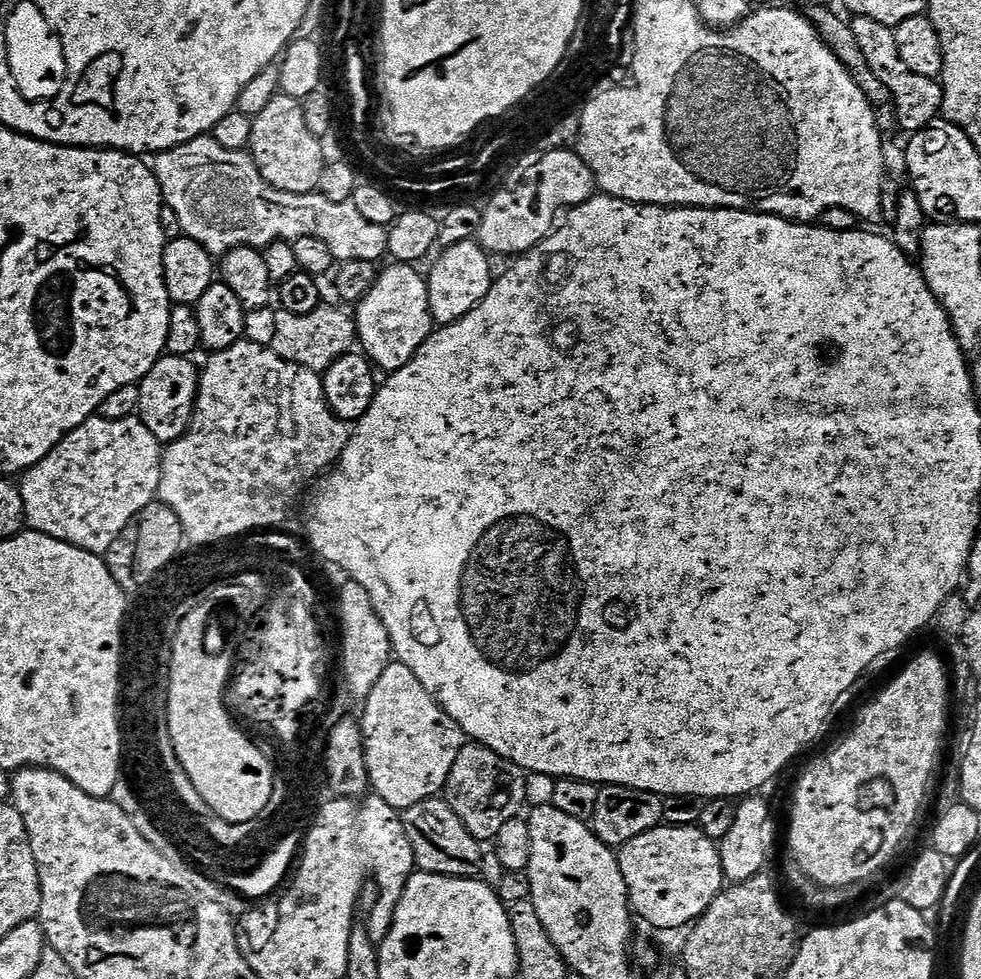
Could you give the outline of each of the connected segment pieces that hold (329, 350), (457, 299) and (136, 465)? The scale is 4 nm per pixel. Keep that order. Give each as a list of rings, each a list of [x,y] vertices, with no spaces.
[[[323,303],[306,315],[277,309],[272,324],[272,338],[268,341],[269,347],[284,361],[306,366],[307,369],[323,374],[337,359],[355,347],[355,317],[346,311],[348,310],[343,307]]]
[[[475,239],[458,242],[440,252],[435,257],[436,265],[432,273],[427,273],[428,293],[430,294],[430,314],[437,325],[443,326],[466,318],[490,290],[494,279],[489,253],[480,247]]]
[[[99,414],[91,416],[73,432],[67,432],[56,448],[50,450],[40,464],[24,472],[18,483],[22,490],[22,503],[26,506],[27,527],[50,538],[78,546],[87,552],[107,554],[114,546],[114,538],[147,504],[157,499],[160,490],[160,457],[162,446],[146,430],[139,415],[108,421]]]

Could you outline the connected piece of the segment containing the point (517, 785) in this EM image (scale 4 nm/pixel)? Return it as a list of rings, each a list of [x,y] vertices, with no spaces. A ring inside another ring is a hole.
[[[468,742],[454,762],[450,778],[446,778],[442,798],[448,803],[450,810],[458,814],[462,826],[470,830],[475,840],[492,842],[495,841],[498,830],[506,826],[506,822],[517,819],[525,811],[528,804],[526,773],[523,768],[502,758],[494,750]]]

